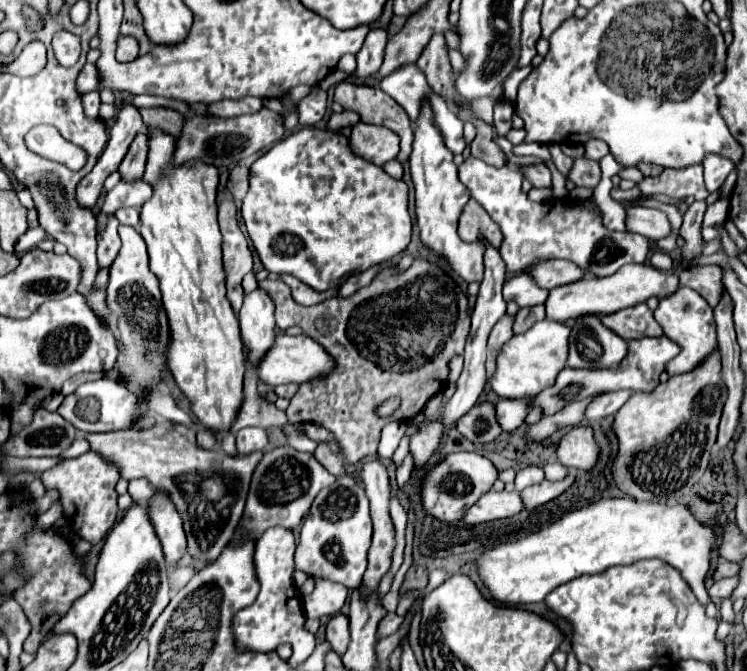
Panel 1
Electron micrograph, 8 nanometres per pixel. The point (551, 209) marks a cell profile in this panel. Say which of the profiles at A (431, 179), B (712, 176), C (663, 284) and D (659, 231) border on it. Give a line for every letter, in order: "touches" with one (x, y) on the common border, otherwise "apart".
A: touches (463, 183)
B: apart
C: touches (616, 270)
D: touches (637, 233)

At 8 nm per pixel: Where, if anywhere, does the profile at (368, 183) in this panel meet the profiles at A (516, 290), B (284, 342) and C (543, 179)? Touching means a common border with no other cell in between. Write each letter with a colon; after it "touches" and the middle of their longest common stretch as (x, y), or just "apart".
A: apart
B: apart
C: apart

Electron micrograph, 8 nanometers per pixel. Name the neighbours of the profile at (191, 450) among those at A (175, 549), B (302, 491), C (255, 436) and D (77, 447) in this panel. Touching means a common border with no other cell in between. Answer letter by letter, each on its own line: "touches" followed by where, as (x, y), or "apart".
A: touches (179, 514)
B: touches (246, 498)
C: touches (250, 452)
D: touches (88, 441)

